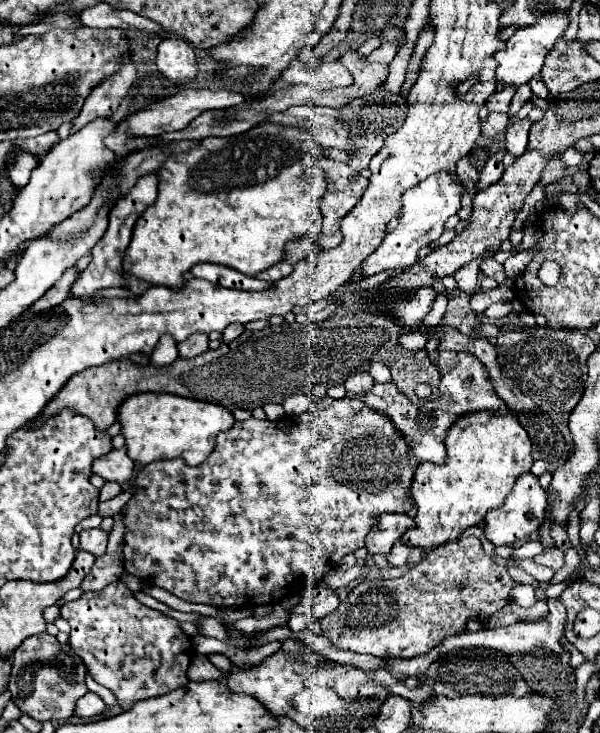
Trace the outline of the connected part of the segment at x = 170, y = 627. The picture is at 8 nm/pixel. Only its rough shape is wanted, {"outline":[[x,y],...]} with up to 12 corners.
{"outline":[[120,580],[66,602],[72,650],[130,710],[190,682],[192,638]]}

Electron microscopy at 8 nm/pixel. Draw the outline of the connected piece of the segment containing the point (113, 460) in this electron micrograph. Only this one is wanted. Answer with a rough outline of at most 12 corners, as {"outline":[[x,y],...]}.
{"outline":[[126,448],[92,462],[92,472],[124,484],[134,476]]}

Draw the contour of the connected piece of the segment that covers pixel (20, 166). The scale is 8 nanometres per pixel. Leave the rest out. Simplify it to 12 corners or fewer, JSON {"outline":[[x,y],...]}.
{"outline":[[12,154],[8,176],[16,188],[28,184],[36,156]]}

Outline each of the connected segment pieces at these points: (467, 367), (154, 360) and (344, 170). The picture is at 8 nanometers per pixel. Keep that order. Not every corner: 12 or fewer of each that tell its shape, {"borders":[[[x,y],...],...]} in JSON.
{"borders":[[[434,350],[440,398],[418,406],[394,382],[362,396],[420,462],[444,464],[458,418],[504,400],[474,354]],[[162,336],[150,356],[152,366],[168,366],[178,358],[176,342]],[[320,158],[322,250],[340,244],[342,218],[360,202],[368,180],[344,162]]]}

